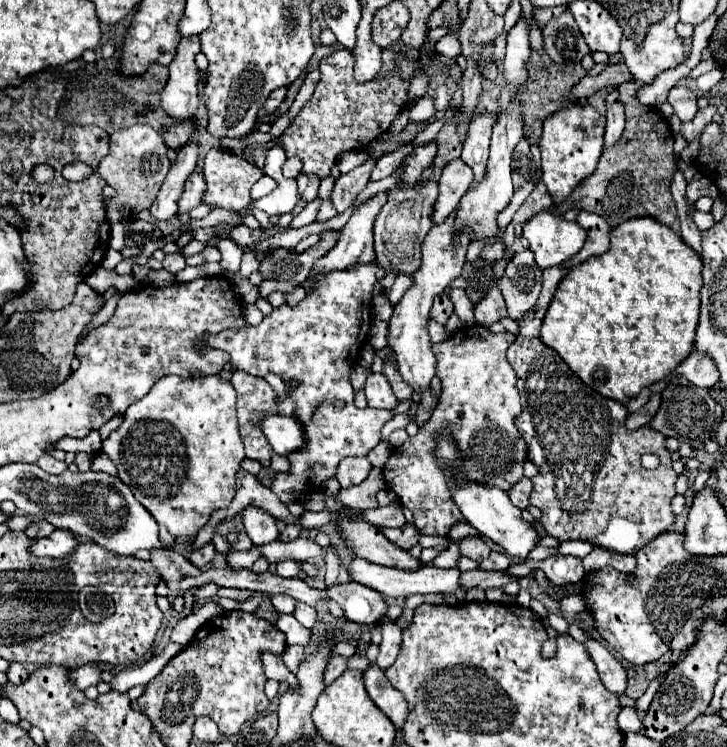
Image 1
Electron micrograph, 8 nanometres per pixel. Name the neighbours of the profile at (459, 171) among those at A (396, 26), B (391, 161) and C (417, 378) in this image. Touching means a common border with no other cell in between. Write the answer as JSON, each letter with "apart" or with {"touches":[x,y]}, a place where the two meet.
{"A":"apart","B":"apart","C":{"touches":[444,219]}}

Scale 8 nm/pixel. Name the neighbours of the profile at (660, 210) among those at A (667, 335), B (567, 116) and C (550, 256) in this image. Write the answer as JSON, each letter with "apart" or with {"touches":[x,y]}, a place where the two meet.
{"A":{"touches":[649,217]},"B":{"touches":[582,179]},"C":{"touches":[553,214]}}

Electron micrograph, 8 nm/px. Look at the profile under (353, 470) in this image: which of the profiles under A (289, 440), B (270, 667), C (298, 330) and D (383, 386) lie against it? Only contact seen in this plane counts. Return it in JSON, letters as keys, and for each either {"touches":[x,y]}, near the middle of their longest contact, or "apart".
{"A":"apart","B":"apart","C":{"touches":[346,457]},"D":"apart"}

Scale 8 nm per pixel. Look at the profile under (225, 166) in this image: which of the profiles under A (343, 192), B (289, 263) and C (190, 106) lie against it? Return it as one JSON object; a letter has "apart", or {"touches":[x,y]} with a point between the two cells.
{"A":"apart","B":"apart","C":"apart"}

